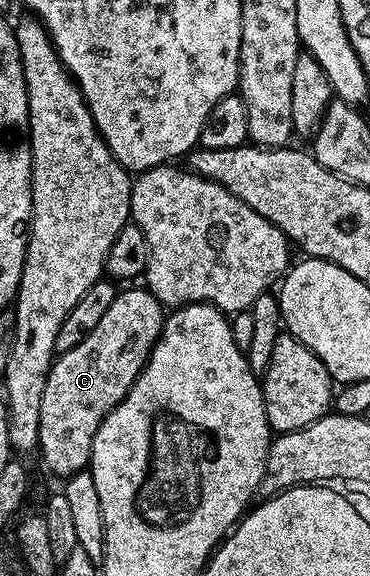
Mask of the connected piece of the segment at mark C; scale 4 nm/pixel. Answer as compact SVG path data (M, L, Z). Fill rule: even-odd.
M144 286L130 287L130 291L118 290L107 313L99 317L99 325L75 349L60 352L49 371L43 405L39 405L39 455L60 477L88 468L91 445L103 417L127 397L161 336L166 308Z

